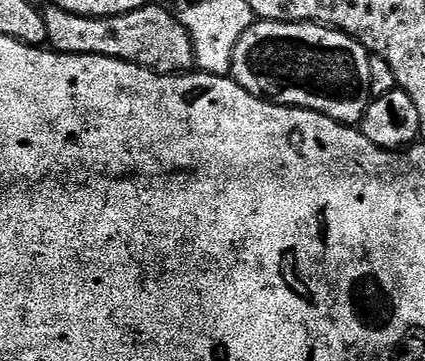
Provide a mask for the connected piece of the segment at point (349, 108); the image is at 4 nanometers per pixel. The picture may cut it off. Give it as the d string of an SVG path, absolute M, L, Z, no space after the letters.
M257 20L235 46L231 76L243 90L271 104L306 108L340 124L357 126L371 99L370 55L358 40L332 26Z

